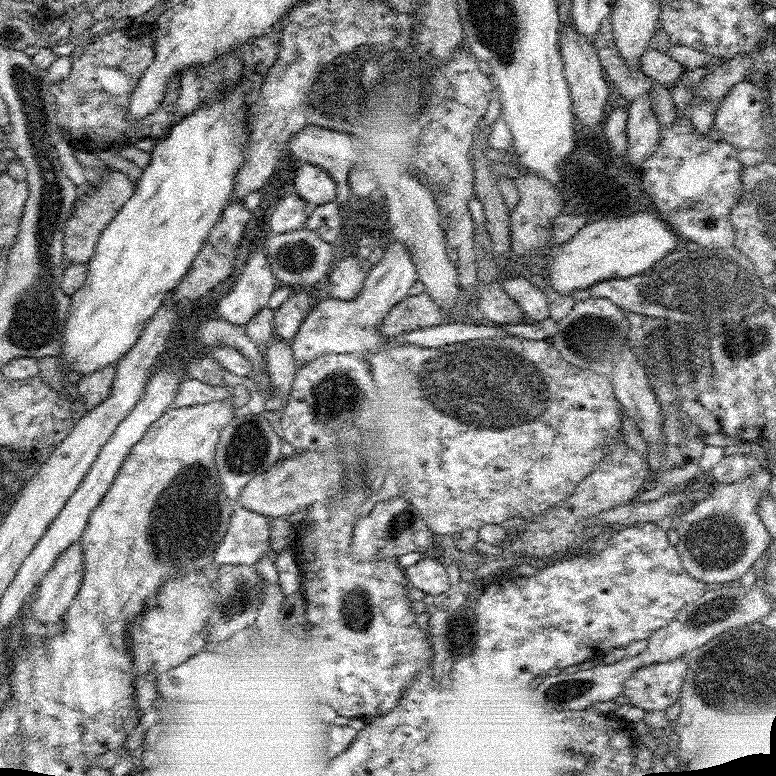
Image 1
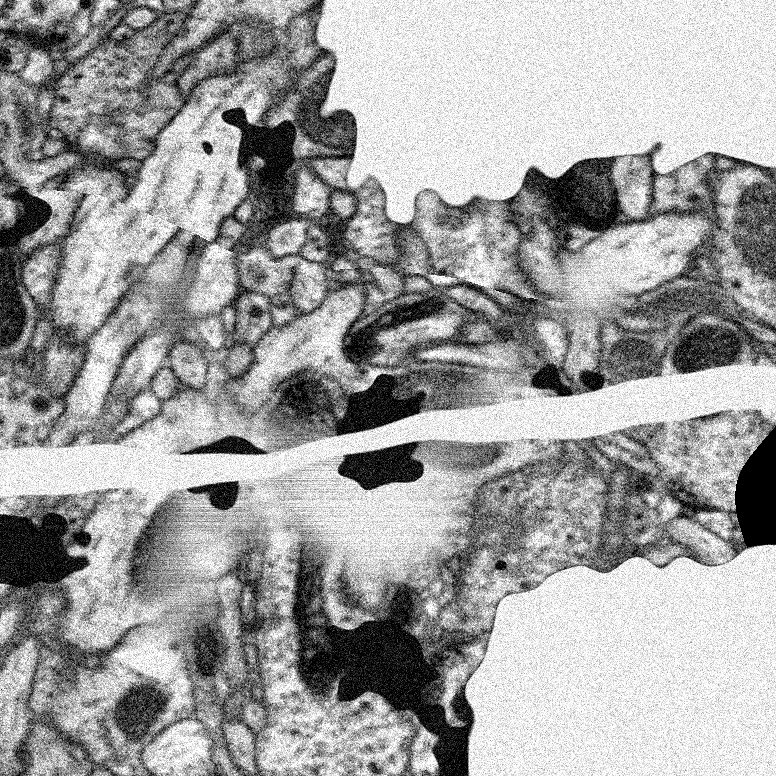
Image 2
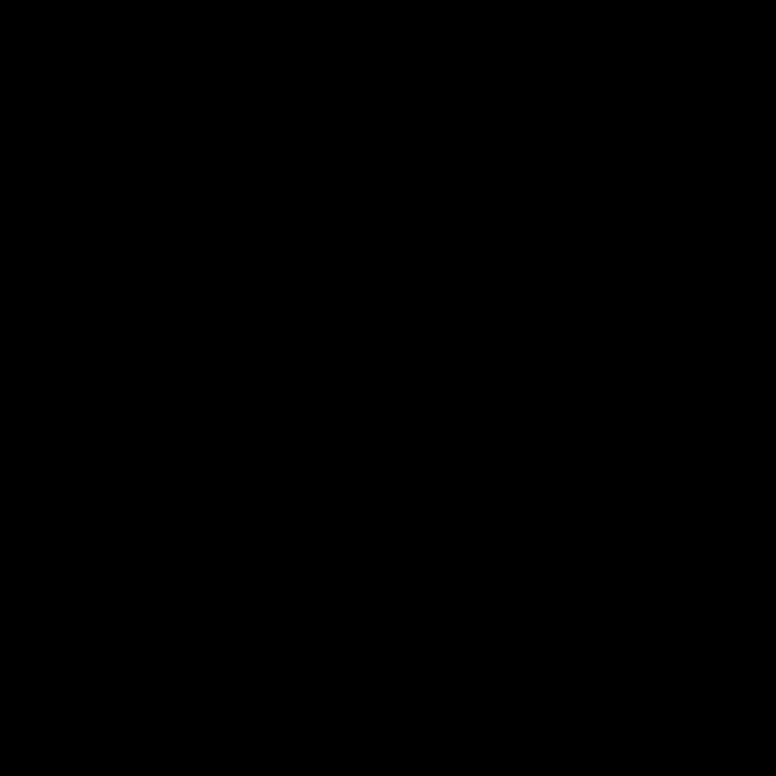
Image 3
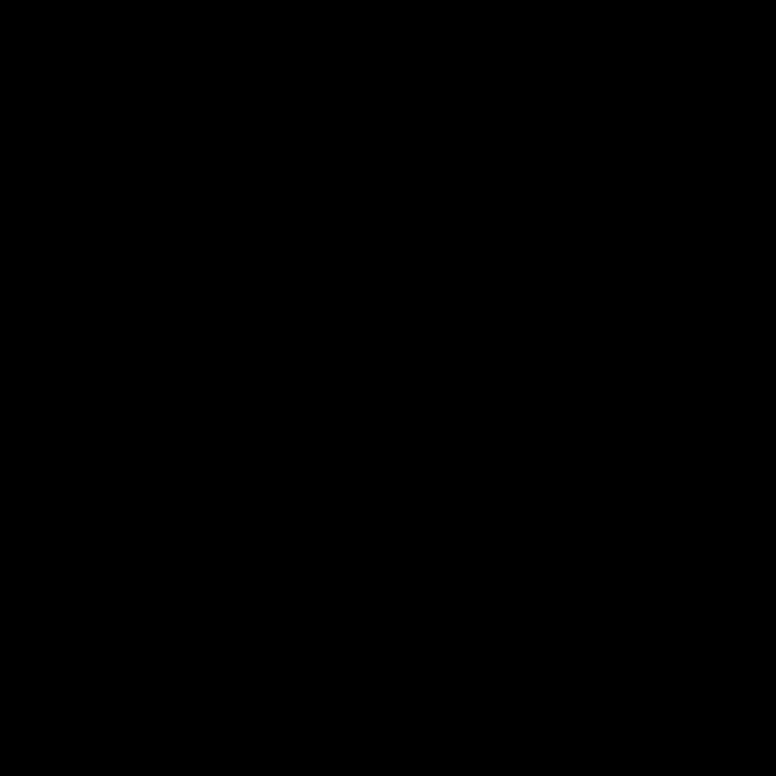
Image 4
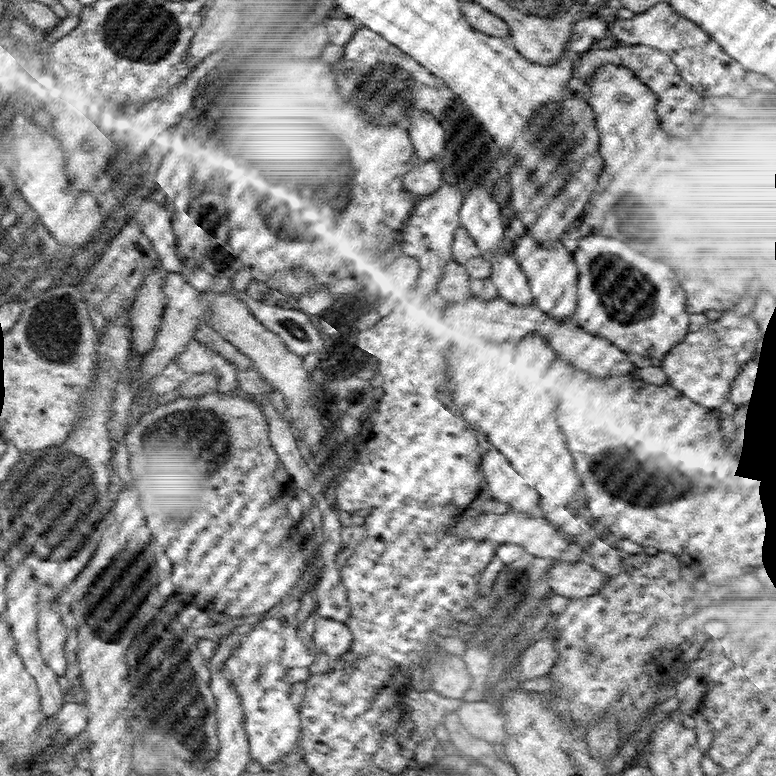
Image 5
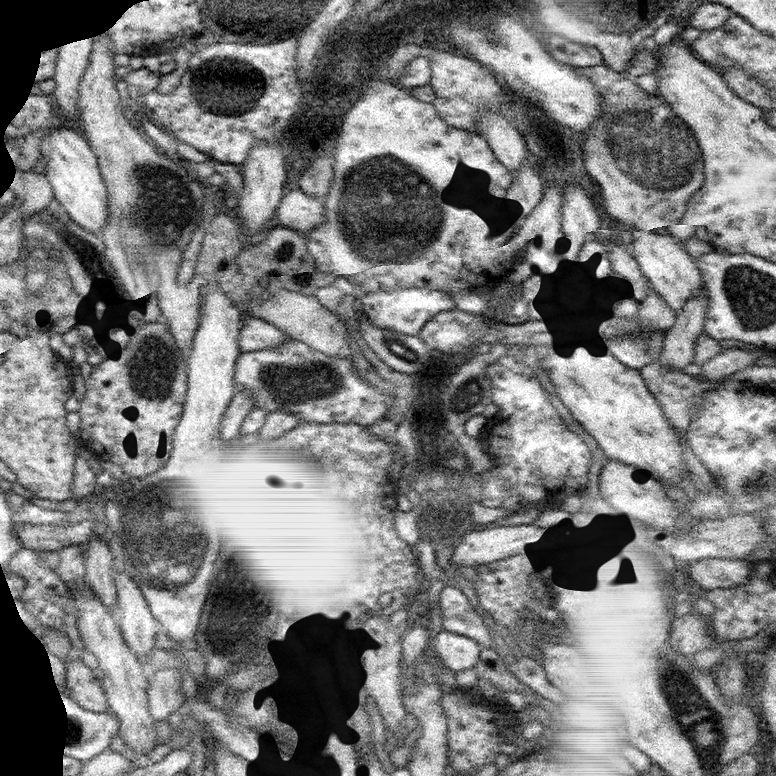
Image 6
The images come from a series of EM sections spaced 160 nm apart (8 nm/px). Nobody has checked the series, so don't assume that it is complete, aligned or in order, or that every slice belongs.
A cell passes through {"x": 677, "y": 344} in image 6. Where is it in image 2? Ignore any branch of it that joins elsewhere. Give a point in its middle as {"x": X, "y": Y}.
{"x": 187, "y": 362}

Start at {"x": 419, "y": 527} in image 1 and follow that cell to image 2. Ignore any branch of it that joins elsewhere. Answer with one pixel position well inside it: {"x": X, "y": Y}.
{"x": 363, "y": 580}

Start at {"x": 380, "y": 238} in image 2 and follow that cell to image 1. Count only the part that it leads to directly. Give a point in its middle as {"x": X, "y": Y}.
{"x": 336, "y": 152}

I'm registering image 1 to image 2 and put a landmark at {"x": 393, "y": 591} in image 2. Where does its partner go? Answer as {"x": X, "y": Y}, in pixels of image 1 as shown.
{"x": 425, "y": 528}

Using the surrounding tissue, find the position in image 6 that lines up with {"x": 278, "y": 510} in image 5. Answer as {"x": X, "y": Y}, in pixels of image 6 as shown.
{"x": 386, "y": 522}

